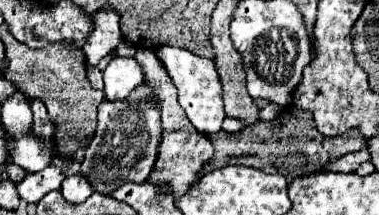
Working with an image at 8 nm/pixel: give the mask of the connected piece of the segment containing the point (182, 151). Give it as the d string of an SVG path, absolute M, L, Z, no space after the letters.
M142 47L136 51L134 59L142 67L144 83L150 87L150 91L154 95L154 103L160 105L160 117L162 117L162 139L160 139L158 159L156 159L156 165L150 173L148 181L156 181L156 185L168 185L168 189L172 189L172 197L176 199L176 197L182 197L184 193L188 193L188 189L192 189L192 185L196 185L196 181L200 179L200 173L204 169L204 163L214 153L214 145L212 145L212 141L208 141L208 137L204 133L200 133L188 121L184 109L180 109L176 85L172 85L170 75L168 75L166 67L160 63L160 59L156 57L156 53L152 49Z

